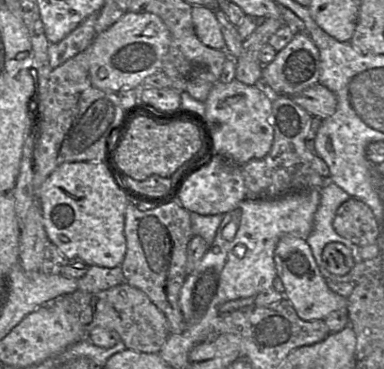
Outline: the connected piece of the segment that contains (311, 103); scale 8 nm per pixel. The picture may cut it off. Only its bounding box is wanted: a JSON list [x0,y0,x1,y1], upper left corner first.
[290,83,337,119]

